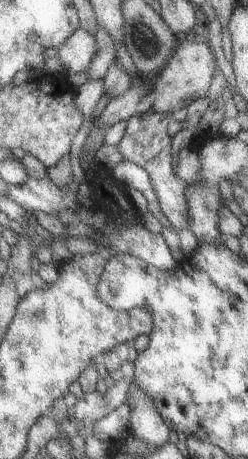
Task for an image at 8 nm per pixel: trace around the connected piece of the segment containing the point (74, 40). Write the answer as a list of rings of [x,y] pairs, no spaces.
[[[78,28],[57,49],[58,52],[55,56],[58,57],[67,73],[80,72],[85,70],[92,60],[94,50],[96,50],[96,40],[94,34]]]

